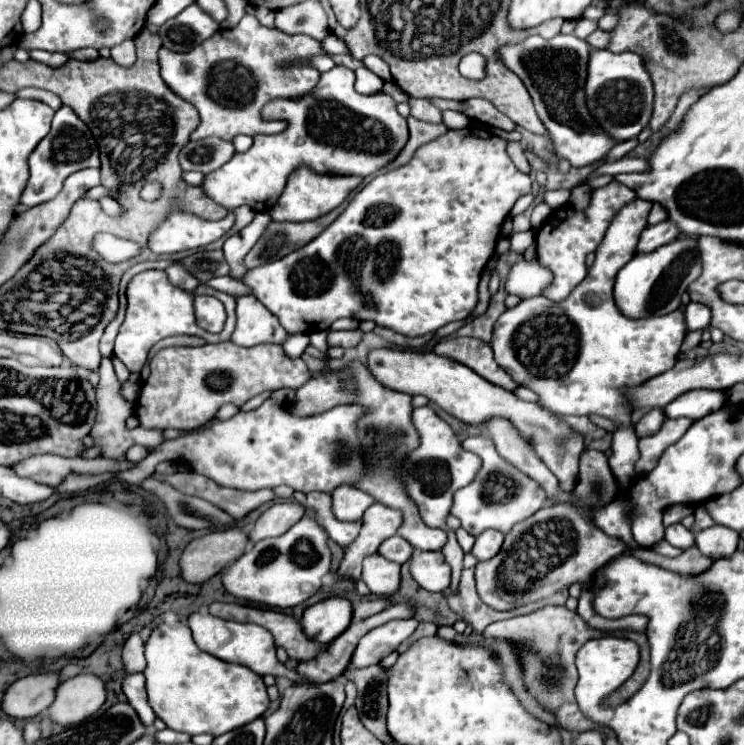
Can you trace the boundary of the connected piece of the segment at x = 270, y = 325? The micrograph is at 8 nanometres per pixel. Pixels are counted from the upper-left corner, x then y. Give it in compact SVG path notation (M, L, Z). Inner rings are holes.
M238 297L236 307L236 329L232 333L232 343L242 347L276 343L282 345L288 339L286 329L278 319L256 299L256 297Z

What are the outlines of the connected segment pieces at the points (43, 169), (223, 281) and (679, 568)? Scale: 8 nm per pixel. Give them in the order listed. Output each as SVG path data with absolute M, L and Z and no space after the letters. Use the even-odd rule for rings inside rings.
M60 107L54 115L50 133L32 151L28 165L30 165L30 181L20 197L20 203L26 207L32 207L32 205L46 203L52 197L56 197L58 191L62 189L64 179L68 175L72 175L74 171L88 169L88 167L100 167L98 145L90 133L90 129L86 127L86 123L78 121L78 117L74 117L74 111L70 107Z
M218 277L218 279L210 279L208 283L210 287L214 289L220 289L220 291L236 291L236 295L246 295L246 285L242 285L240 281L234 281L232 277Z
M642 547L636 549L636 551L634 549L626 549L626 553L636 555L638 559L642 559L646 563L654 563L654 565L660 565L664 569L670 569L670 571L682 573L682 575L696 575L696 573L706 571L712 565L712 559L702 555L698 551L698 547L690 547L678 557L664 557L664 555L654 553L652 549L642 549Z

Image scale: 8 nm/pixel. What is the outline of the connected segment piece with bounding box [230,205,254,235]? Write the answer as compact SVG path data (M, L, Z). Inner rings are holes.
M242 205L242 209L234 209L234 215L236 215L236 225L232 227L230 235L236 235L240 229L244 229L254 219L254 211L250 207L244 207L244 205Z

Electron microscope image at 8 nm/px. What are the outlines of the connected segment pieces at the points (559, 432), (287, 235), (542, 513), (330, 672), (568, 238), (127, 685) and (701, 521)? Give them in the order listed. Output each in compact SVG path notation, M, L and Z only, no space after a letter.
M374 349L368 355L368 365L372 375L386 387L394 391L404 391L410 395L424 395L446 413L462 419L468 425L486 425L490 417L502 417L510 421L522 437L530 443L534 453L542 459L542 463L558 477L560 487L564 491L572 491L578 481L578 461L584 451L584 435L574 431L566 421L550 413L538 403L520 401L508 389L502 389L494 383L488 383L470 367L452 361L448 357L440 357L434 353L418 353L418 351L394 351L394 349Z
M342 203L332 213L318 217L314 221L304 221L304 223L276 223L276 221L272 221L270 229L266 229L266 233L258 239L258 243L244 257L246 269L280 259L280 257L300 249L302 245L310 243L344 211L344 207L346 205Z
M574 505L544 507L514 525L496 557L476 565L476 589L486 605L496 611L510 611L546 599L574 583L586 585L604 563L624 549L626 545L620 539L612 539L590 525Z
M400 603L400 605L392 605L364 621L358 621L358 623L352 623L340 637L336 637L326 651L322 651L318 657L310 659L310 661L300 661L296 671L306 677L308 683L326 683L330 679L336 679L340 677L348 665L350 665L350 657L358 645L358 641L374 627L378 625L384 625L392 619L408 619L412 617L414 611Z
M612 181L606 187L594 189L592 193L592 201L590 207L586 211L574 211L570 205L556 209L540 227L538 235L536 235L536 243L538 243L538 259L542 265L550 267L554 273L554 283L548 287L548 291L544 293L544 297L548 297L550 301L562 301L570 295L570 291L586 277L586 255L596 251L598 243L602 241L614 213L630 203L636 195L632 193L632 189L628 189L626 185Z
M134 673L134 675L128 675L122 683L122 691L126 693L128 697L128 703L134 705L136 713L140 715L142 723L144 725L152 725L156 715L152 711L152 707L148 705L148 699L146 699L146 691L144 691L144 675L142 673Z
M700 505L700 507L696 507L696 511L694 511L694 517L696 517L696 525L692 527L692 531L702 531L704 527L710 527L710 525L714 525L714 519L706 513L706 509Z

